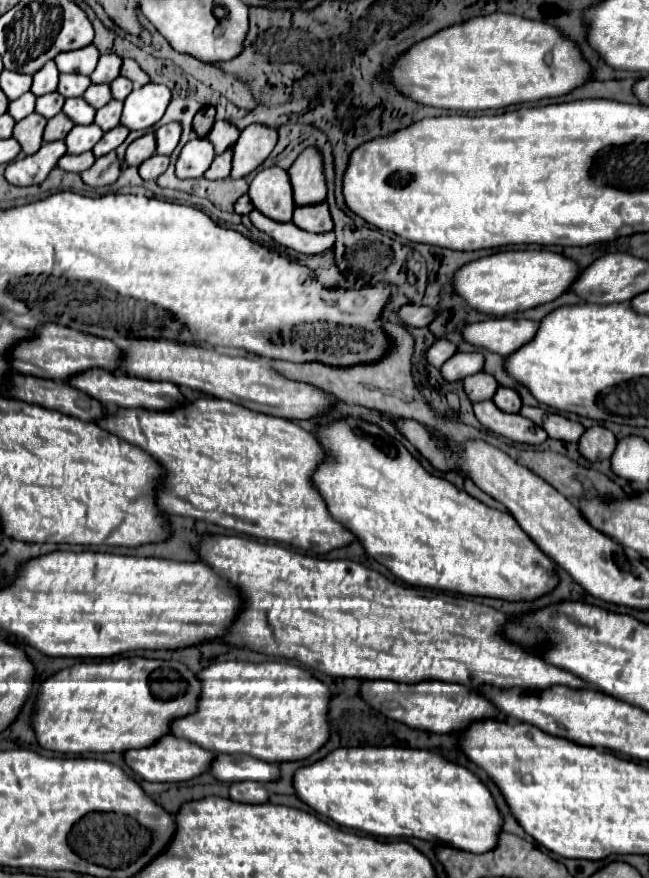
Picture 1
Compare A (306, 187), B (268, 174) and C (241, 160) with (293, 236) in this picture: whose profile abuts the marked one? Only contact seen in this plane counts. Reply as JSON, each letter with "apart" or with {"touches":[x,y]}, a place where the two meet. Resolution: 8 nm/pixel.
{"A":"apart","B":{"touches":[271,217]},"C":"apart"}

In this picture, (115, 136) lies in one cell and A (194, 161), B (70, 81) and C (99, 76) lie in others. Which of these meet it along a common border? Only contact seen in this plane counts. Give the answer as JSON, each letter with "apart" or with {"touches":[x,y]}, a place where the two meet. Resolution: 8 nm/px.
{"A":"apart","B":"apart","C":"apart"}

